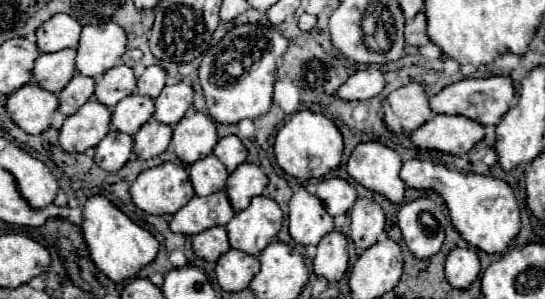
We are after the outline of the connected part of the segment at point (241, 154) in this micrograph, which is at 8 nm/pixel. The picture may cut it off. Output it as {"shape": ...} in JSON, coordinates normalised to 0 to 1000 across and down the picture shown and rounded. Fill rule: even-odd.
{"shape":[[[413,455],[398,475],[391,515],[420,562],[420,575],[428,575],[439,548],[446,548],[453,535],[453,495],[446,488],[446,475],[435,455]]]}

